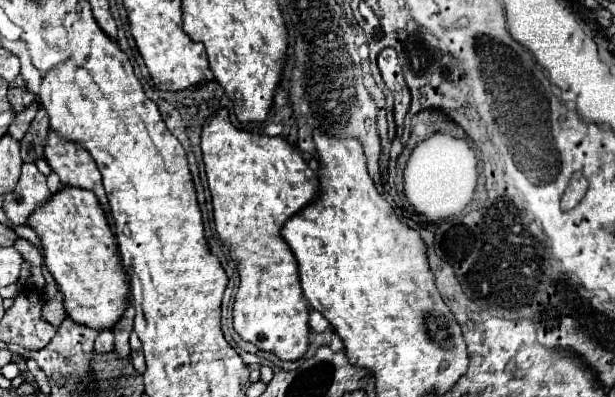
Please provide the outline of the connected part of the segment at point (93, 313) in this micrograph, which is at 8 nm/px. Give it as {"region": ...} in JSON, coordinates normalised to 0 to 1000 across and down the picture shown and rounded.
{"region":[[[107,466],[88,491],[81,491],[75,511],[62,516],[62,531],[55,531],[55,542],[46,547],[42,567],[52,572],[65,602],[72,668],[78,673],[78,683],[94,713],[98,738],[104,743],[104,773],[107,773],[111,798],[133,819],[146,819],[153,829],[179,829],[192,809],[192,793],[205,778],[205,748],[208,748],[211,723],[192,652],[189,607],[182,597],[182,582],[176,572],[176,557],[169,547],[169,531],[156,491],[140,476]]]}

